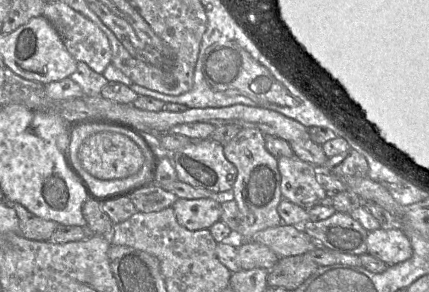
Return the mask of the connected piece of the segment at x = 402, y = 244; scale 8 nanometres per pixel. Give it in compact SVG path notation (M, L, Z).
M379 228L368 232L367 253L391 266L408 260L413 249L400 228Z

